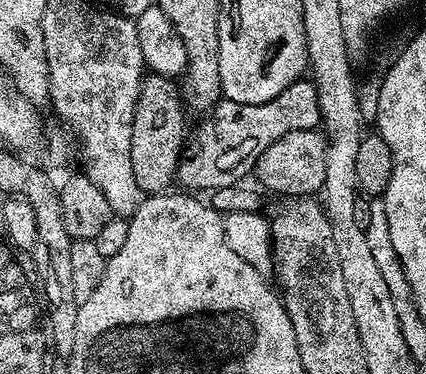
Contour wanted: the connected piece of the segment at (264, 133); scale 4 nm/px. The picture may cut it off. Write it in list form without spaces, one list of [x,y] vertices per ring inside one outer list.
[[[311,79],[292,82],[287,89],[268,102],[235,103],[220,99],[204,117],[207,118],[199,125],[197,149],[207,149],[207,157],[211,157],[207,165],[212,167],[219,161],[219,165],[223,165],[219,173],[223,175],[230,174],[242,157],[250,158],[259,153],[285,131],[313,129],[320,124],[317,91]]]

